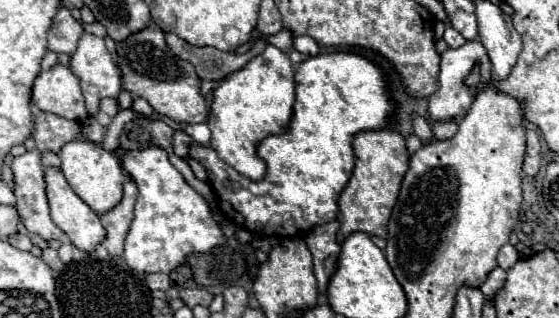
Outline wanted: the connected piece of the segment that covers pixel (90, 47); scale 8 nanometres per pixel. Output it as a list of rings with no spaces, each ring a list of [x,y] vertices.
[[[93,33],[79,37],[77,51],[71,55],[69,69],[77,75],[89,115],[97,115],[99,99],[117,97],[121,91],[121,73],[105,47],[105,41]]]

